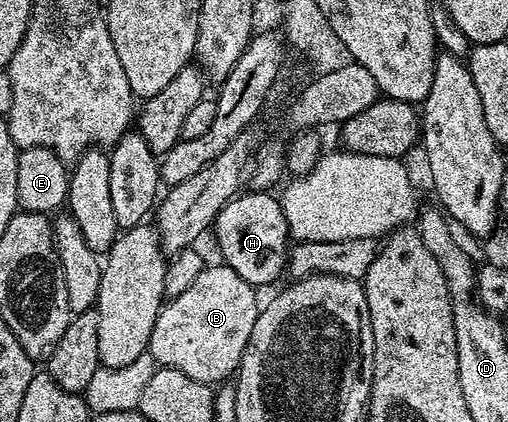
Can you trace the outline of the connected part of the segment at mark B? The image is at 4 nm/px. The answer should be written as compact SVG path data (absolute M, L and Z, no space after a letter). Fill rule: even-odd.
M225 264L207 265L191 285L180 296L169 299L156 316L156 324L152 328L148 351L159 367L176 372L184 372L197 382L222 384L226 378L237 371L240 360L244 356L244 348L248 344L248 336L252 336L252 324L256 324L256 316L260 309L260 301L255 287L249 286L244 279L236 276L232 268Z

